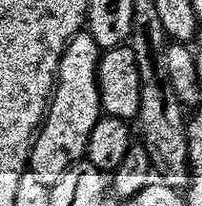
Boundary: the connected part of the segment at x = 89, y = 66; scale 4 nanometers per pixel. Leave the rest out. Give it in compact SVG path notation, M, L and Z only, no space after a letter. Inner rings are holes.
M83 28L71 36L58 61L58 72L54 80L42 125L38 127L30 144L28 169L36 172L44 184L50 187L68 172L75 162L85 159L88 136L96 128L96 120L103 117L98 91L98 56L100 47L92 40L90 31Z

